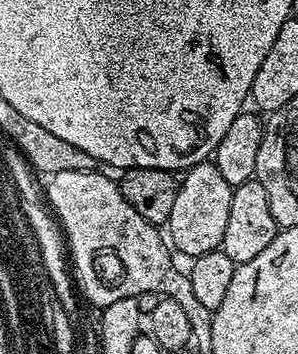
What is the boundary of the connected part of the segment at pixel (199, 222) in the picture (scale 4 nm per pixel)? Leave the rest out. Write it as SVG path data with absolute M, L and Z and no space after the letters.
M206 161L184 172L177 188L175 205L167 224L167 239L188 257L211 253L220 248L223 233L227 233L227 217L231 214L233 187L227 185L223 173L219 173L216 162Z

